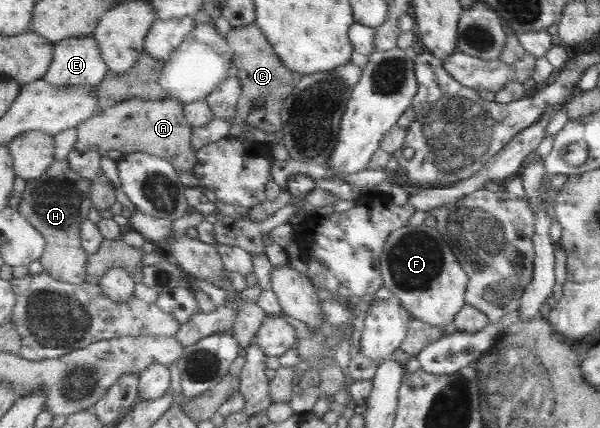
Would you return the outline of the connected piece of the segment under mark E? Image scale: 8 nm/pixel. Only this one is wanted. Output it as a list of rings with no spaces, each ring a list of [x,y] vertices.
[[[93,36],[72,38],[54,48],[54,60],[43,78],[56,87],[98,87],[108,77],[109,67]]]

